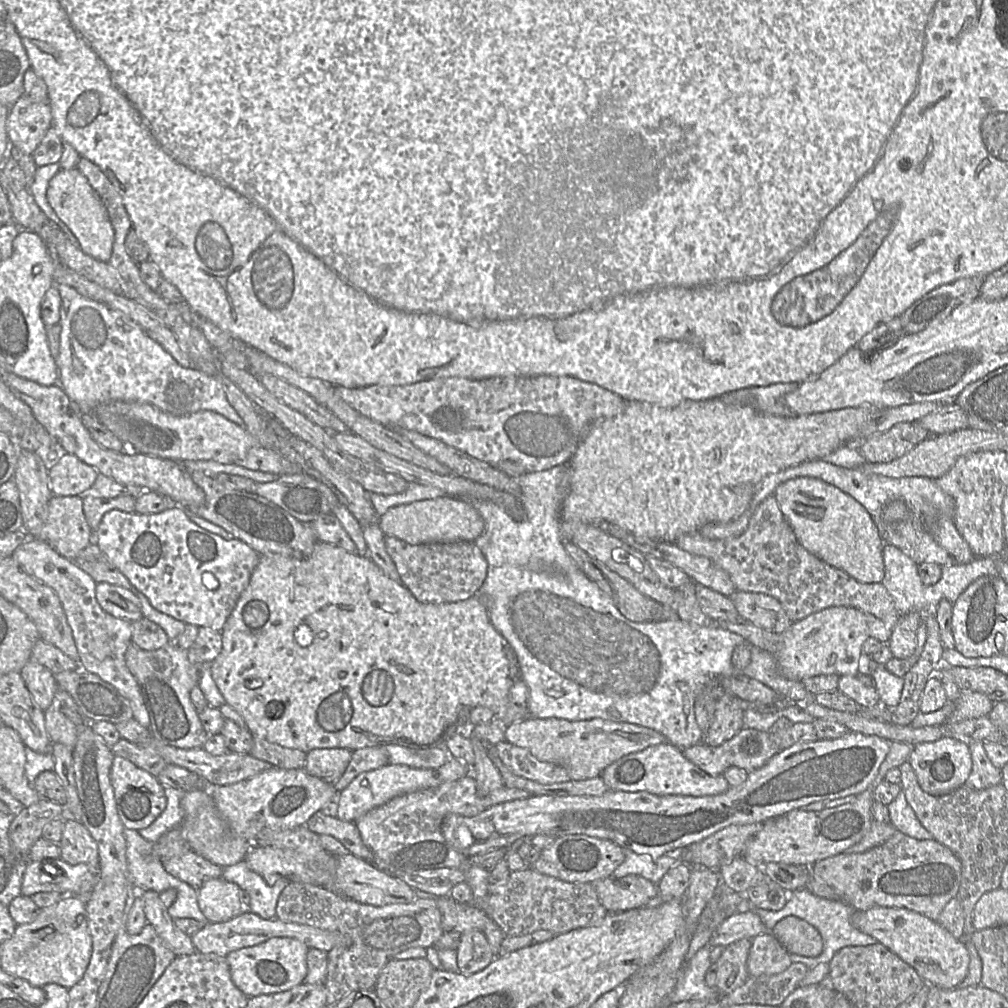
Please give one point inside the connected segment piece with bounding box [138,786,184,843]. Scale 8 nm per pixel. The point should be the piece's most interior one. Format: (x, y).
(172, 816)

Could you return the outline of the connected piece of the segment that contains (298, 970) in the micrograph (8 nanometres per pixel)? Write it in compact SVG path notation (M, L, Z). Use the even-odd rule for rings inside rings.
M275 937L255 946L245 947L226 955L231 979L247 997L284 992L302 984L307 974L307 952L310 948L301 941Z

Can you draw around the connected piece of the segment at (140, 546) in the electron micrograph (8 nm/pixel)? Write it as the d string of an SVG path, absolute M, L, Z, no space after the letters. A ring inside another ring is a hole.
M173 506L155 514L107 512L93 538L108 560L121 571L130 583L142 592L152 606L185 624L221 631L242 592L248 586L260 555L237 538L225 540L196 525L182 506Z

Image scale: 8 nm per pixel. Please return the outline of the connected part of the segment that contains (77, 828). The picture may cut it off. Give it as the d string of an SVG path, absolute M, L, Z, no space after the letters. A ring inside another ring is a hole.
M79 820L64 822L60 840L60 859L71 865L99 866L98 845L88 829Z

